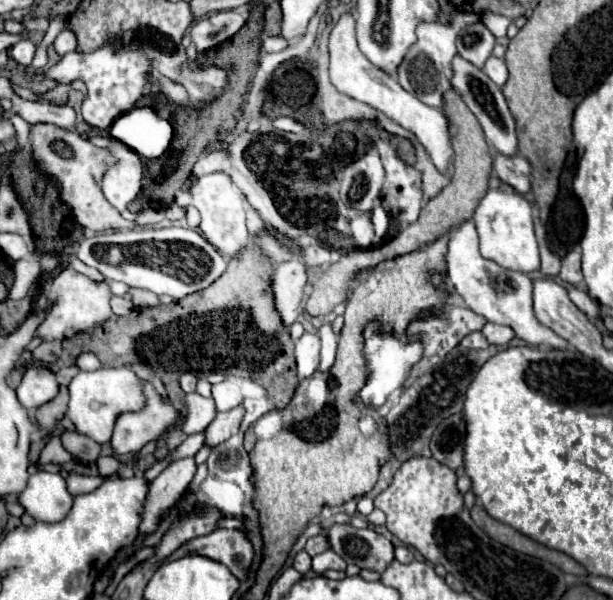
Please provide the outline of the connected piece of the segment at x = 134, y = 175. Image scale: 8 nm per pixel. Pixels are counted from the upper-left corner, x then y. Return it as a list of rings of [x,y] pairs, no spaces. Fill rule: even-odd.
[[[110,147],[110,151],[118,157],[118,163],[104,175],[102,193],[118,211],[124,211],[140,191],[142,161],[128,147]]]

